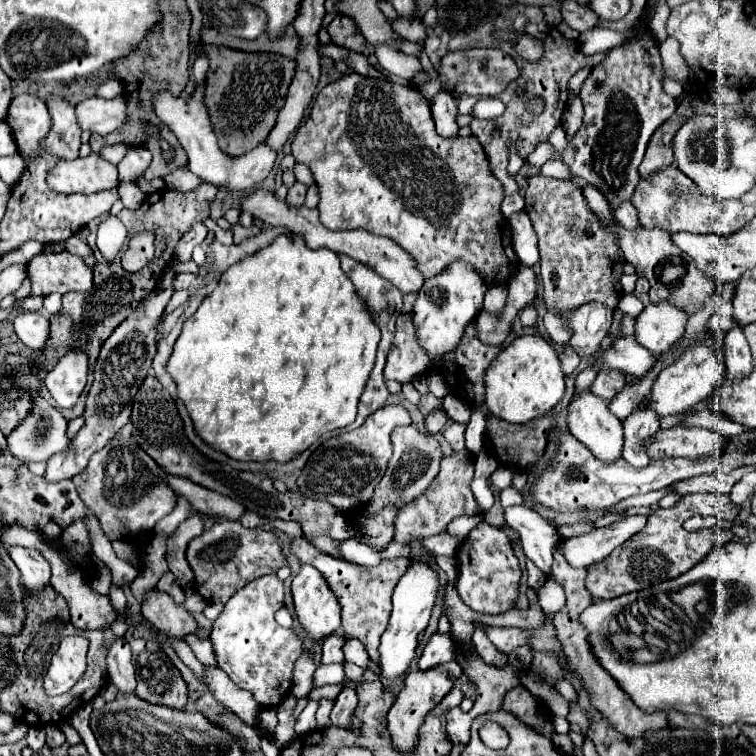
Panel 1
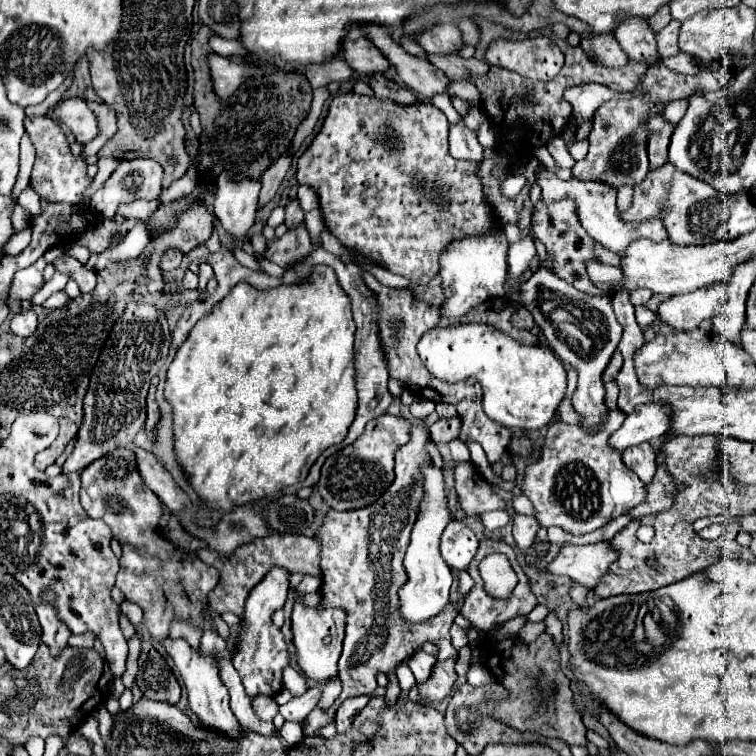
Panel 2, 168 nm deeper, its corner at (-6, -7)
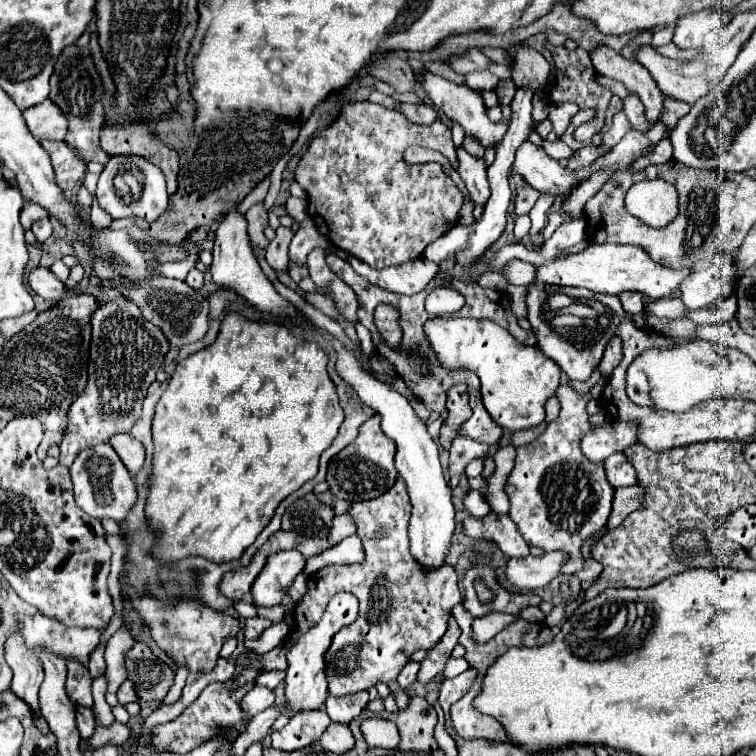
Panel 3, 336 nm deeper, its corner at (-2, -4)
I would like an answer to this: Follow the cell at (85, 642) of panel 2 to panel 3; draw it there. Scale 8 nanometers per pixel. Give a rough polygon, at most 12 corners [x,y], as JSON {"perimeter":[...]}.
{"perimeter":[[68,661],[66,693],[74,705],[94,707],[88,669]]}

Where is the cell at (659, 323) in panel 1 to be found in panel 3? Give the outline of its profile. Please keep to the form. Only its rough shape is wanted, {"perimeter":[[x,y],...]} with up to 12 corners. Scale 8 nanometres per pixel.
{"perimeter":[[724,255],[708,269],[690,273],[680,283],[690,311],[726,299],[734,265]]}

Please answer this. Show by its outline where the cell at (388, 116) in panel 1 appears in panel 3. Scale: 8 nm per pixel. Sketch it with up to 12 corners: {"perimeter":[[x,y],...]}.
{"perimeter":[[344,103],[294,169],[308,215],[374,269],[458,223],[440,119]]}

